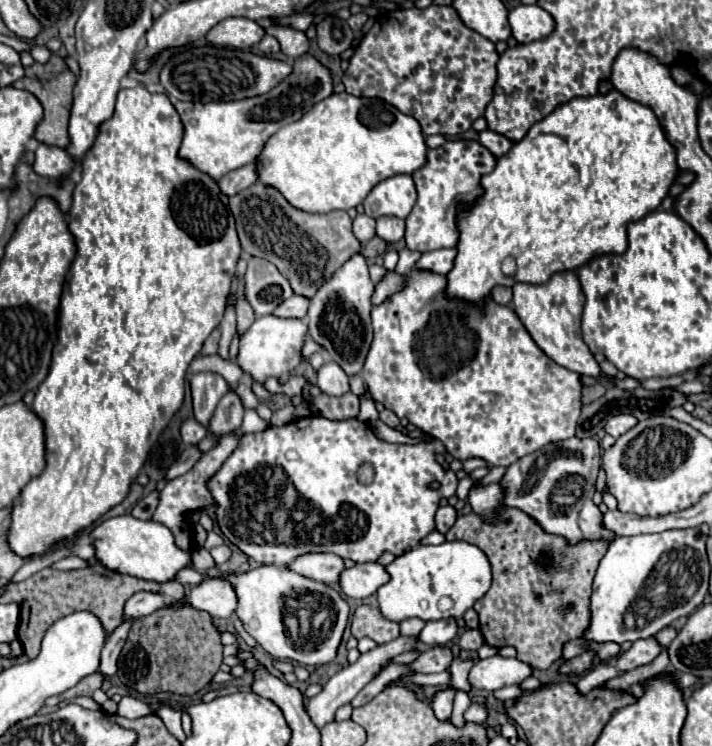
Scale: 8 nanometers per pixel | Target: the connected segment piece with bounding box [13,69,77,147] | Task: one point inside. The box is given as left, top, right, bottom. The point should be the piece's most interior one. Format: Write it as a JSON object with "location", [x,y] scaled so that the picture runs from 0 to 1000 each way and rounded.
{"location":[76,126]}

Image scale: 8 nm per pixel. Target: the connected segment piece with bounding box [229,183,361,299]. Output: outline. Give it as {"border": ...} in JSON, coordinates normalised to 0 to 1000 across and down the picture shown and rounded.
{"border":[[[367,245],[324,264],[322,280],[330,291],[341,336],[378,347],[409,379],[412,393],[428,395],[431,401],[445,393],[473,358],[507,336],[507,326],[493,312],[493,291],[485,283],[465,283],[462,288],[428,286],[409,277],[389,253]]]}

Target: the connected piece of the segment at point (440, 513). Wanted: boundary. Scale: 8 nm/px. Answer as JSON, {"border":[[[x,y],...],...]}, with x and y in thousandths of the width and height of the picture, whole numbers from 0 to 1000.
{"border":[[[622,677],[622,680],[617,680],[617,682],[614,682],[614,690],[611,690],[614,712],[625,717],[625,714],[631,712],[631,706],[636,706],[639,696],[642,696],[642,688],[639,688],[639,682],[636,682],[633,677]]]}

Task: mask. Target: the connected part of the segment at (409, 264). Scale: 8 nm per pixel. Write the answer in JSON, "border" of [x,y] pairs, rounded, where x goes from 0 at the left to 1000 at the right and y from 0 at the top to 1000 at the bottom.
{"border":[[[563,334],[563,336],[560,336],[560,353],[558,353],[555,363],[558,363],[558,366],[572,366],[572,363],[577,363],[588,345],[591,345],[591,339],[588,339],[588,336]]]}

